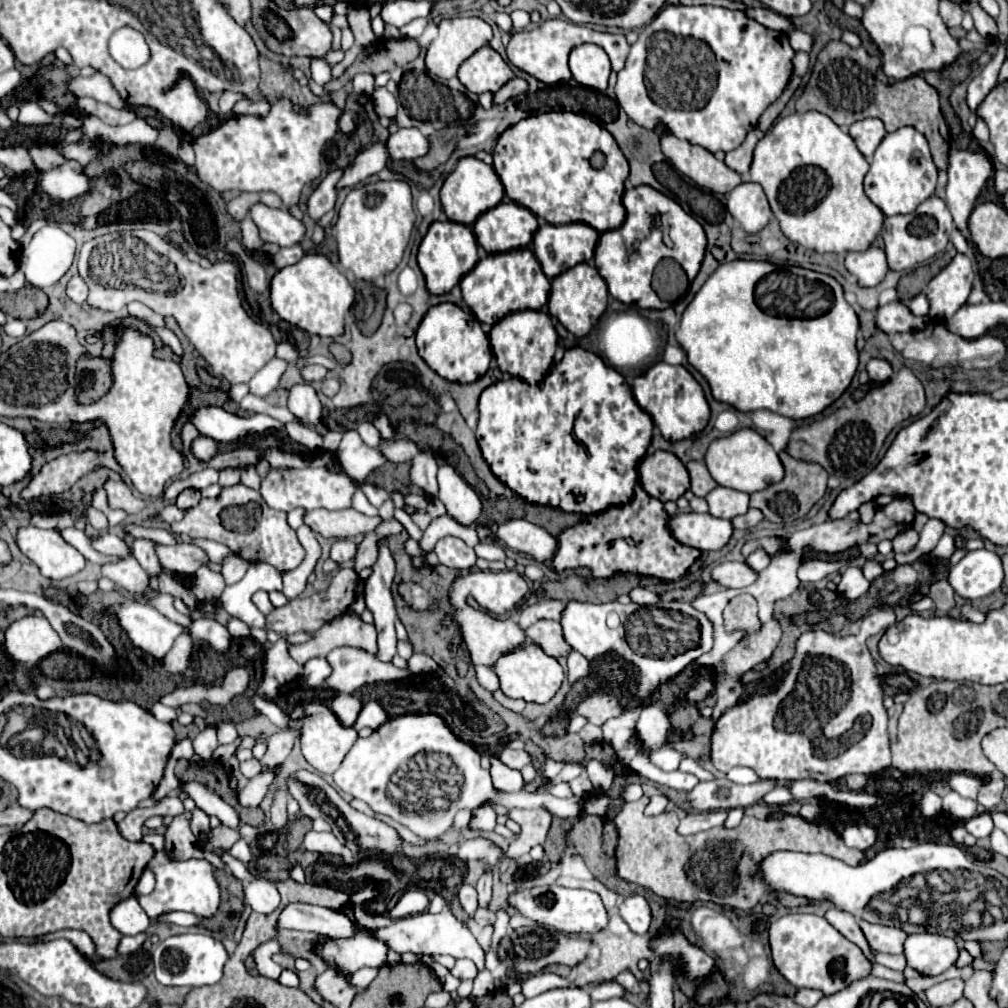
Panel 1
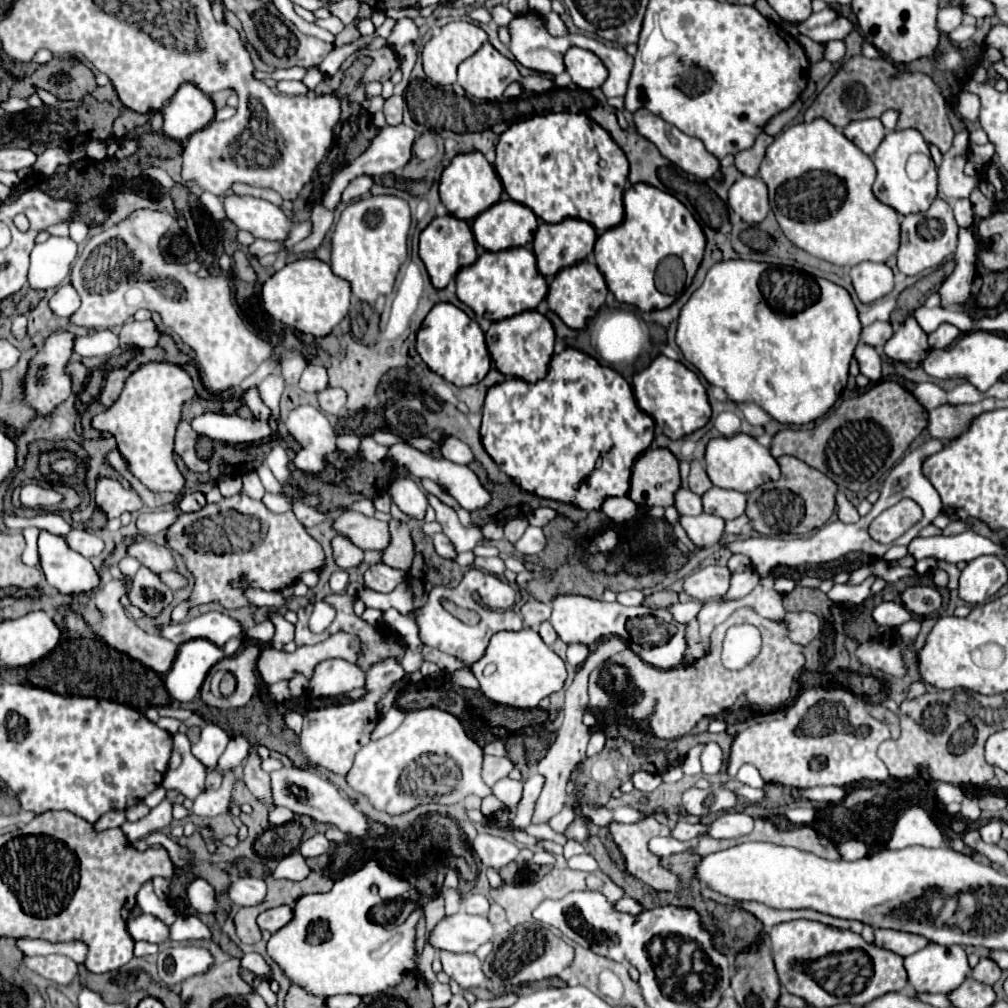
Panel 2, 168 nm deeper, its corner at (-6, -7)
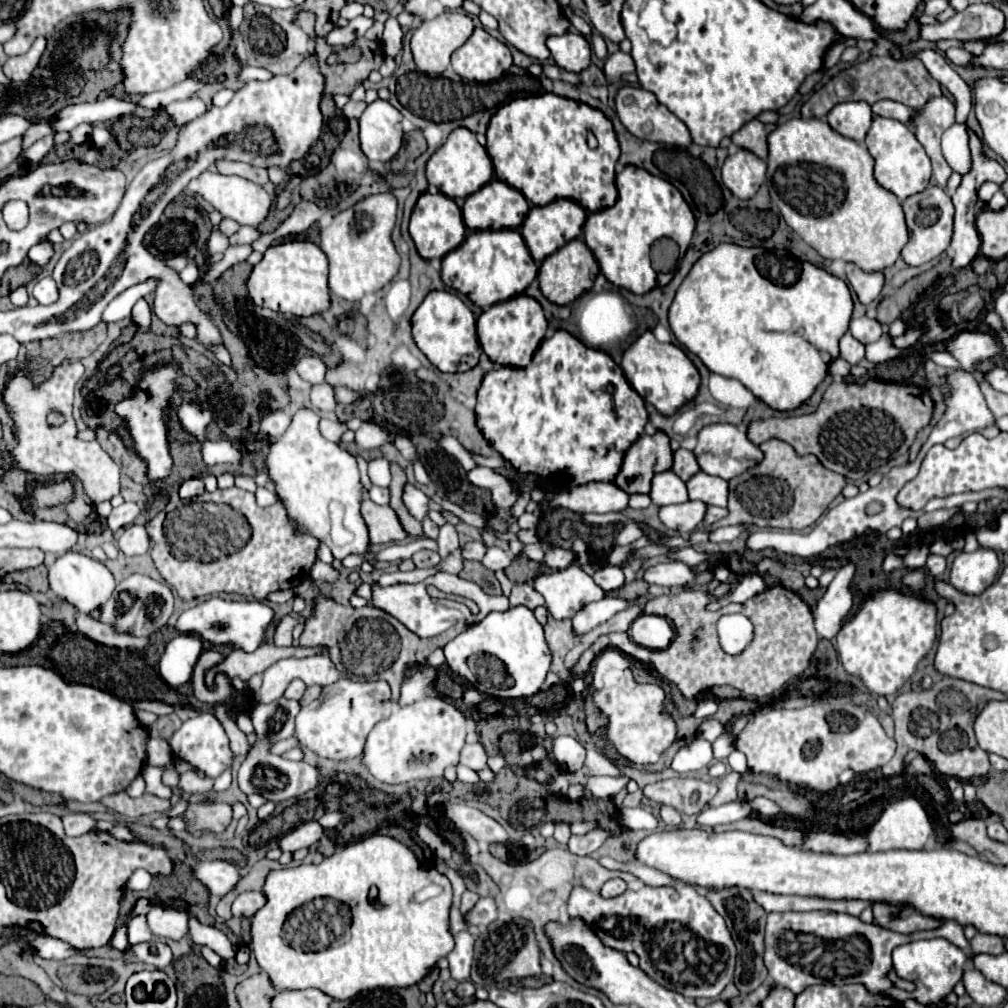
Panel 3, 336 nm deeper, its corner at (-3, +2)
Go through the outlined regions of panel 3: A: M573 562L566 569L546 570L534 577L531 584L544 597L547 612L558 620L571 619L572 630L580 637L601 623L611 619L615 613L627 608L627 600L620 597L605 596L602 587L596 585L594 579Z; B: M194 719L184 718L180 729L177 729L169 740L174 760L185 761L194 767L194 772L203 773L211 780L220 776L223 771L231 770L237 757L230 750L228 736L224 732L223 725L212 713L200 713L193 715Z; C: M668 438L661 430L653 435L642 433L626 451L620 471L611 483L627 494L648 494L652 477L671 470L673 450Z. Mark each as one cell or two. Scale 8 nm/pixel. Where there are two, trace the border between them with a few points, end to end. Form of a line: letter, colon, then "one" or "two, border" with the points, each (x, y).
A: two, border (604, 597), (588, 602), (571, 619)
B: one
C: one

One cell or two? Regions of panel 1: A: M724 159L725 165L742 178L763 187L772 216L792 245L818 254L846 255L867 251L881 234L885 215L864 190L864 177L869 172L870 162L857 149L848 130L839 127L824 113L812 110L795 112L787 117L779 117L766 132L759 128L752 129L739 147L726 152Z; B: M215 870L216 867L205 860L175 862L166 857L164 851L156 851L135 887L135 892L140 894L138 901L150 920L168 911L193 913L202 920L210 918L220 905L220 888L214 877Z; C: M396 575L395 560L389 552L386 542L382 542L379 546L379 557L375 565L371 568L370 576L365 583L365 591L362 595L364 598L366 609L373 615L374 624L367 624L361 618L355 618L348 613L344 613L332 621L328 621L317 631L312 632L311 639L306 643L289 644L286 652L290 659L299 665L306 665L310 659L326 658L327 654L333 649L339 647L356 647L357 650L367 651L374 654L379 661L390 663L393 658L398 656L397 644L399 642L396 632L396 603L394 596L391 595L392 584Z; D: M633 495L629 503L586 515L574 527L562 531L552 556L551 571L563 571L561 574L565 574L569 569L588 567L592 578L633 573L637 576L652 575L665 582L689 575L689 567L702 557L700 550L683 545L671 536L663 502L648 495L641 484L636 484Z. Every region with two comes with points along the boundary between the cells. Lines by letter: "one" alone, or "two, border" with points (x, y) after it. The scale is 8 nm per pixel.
A: two, border (764, 132), (754, 146), (747, 178)
B: two, border (147, 868), (155, 875), (155, 885), (149, 894), (140, 896)
C: two, border (374, 624), (376, 630), (376, 651), (373, 653)
D: one

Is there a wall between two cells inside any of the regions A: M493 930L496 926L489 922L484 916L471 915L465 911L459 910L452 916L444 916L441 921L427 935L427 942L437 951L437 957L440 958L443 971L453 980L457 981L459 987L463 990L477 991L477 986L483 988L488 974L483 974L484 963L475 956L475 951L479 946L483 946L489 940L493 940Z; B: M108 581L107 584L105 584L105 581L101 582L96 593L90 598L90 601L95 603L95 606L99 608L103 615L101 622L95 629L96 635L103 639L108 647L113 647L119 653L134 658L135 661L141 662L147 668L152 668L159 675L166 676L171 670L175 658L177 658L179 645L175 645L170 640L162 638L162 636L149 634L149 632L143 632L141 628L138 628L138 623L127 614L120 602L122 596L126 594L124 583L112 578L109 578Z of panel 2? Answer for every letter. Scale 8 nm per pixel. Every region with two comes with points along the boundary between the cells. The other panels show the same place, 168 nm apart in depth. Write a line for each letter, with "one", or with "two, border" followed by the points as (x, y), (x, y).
A: two, border (437, 952), (439, 950), (446, 950), (452, 953), (474, 953)
B: one

